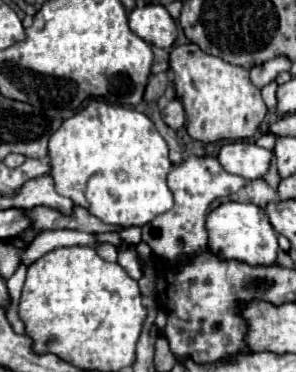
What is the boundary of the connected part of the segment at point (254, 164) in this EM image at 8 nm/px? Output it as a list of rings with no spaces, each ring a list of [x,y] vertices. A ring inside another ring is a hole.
[[[240,140],[240,142],[222,146],[218,160],[226,172],[238,174],[248,182],[252,182],[252,180],[264,178],[264,174],[270,170],[272,152],[256,144],[250,144],[246,140]]]

